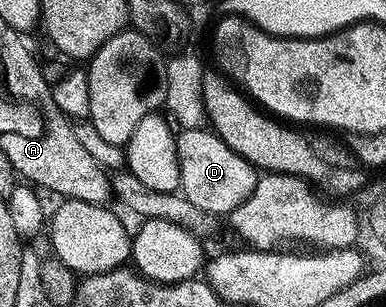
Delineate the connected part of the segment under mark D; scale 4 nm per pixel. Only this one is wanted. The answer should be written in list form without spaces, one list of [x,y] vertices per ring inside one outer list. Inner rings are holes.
[[[204,127],[182,129],[176,135],[175,156],[178,158],[180,193],[191,204],[212,216],[228,216],[254,192],[261,177],[260,171],[233,152],[214,131]]]

